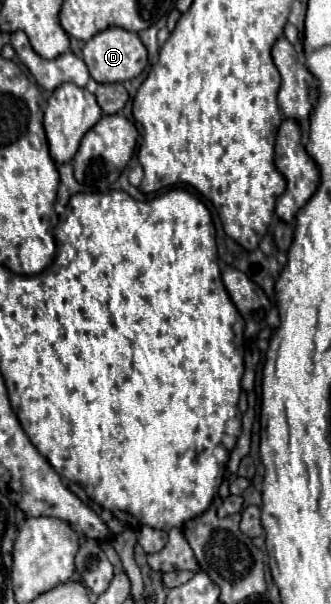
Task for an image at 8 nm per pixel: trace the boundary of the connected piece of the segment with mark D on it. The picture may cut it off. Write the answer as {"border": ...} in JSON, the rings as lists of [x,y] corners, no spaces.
{"border":[[[110,27],[106,31],[100,31],[84,45],[84,63],[88,65],[90,77],[96,83],[118,83],[128,81],[140,75],[148,63],[148,51],[144,43],[140,41],[138,33],[126,31],[122,27]]]}

